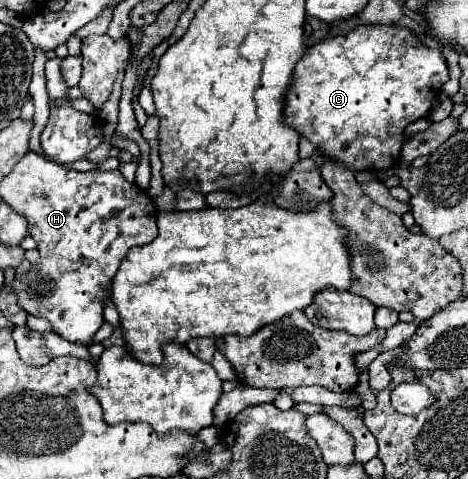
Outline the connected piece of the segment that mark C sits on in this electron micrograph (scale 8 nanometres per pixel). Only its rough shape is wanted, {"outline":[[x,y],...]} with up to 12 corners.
{"outline":[[411,28],[313,44],[285,118],[333,160],[397,164],[449,80]]}

